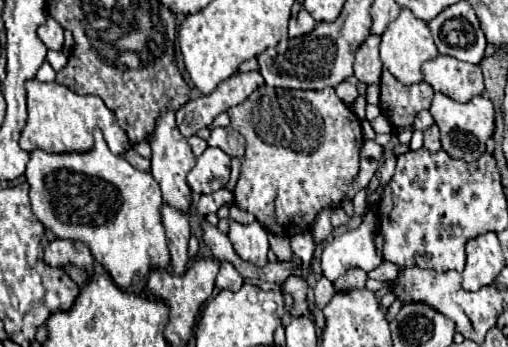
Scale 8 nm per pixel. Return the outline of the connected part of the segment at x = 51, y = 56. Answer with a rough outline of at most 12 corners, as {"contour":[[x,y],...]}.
{"contour":[[49,52],[47,62],[55,72],[67,66],[63,52]]}

